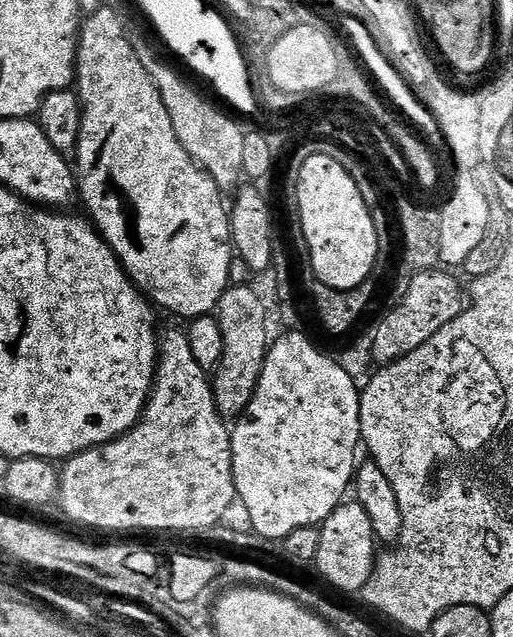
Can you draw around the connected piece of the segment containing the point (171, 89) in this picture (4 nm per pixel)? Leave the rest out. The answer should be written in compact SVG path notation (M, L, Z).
M134 37L132 39L133 50L139 62L145 69L147 76L155 83L155 88L163 100L163 106L167 109L167 114L171 119L171 126L175 131L175 136L179 138L180 145L188 152L188 156L198 164L202 171L208 173L223 192L234 191L239 185L239 180L243 178L243 138L244 131L225 115L215 110L211 105L203 102L189 87L185 86L180 78L173 74L172 70L161 64L156 56L151 52L150 46L143 40Z

